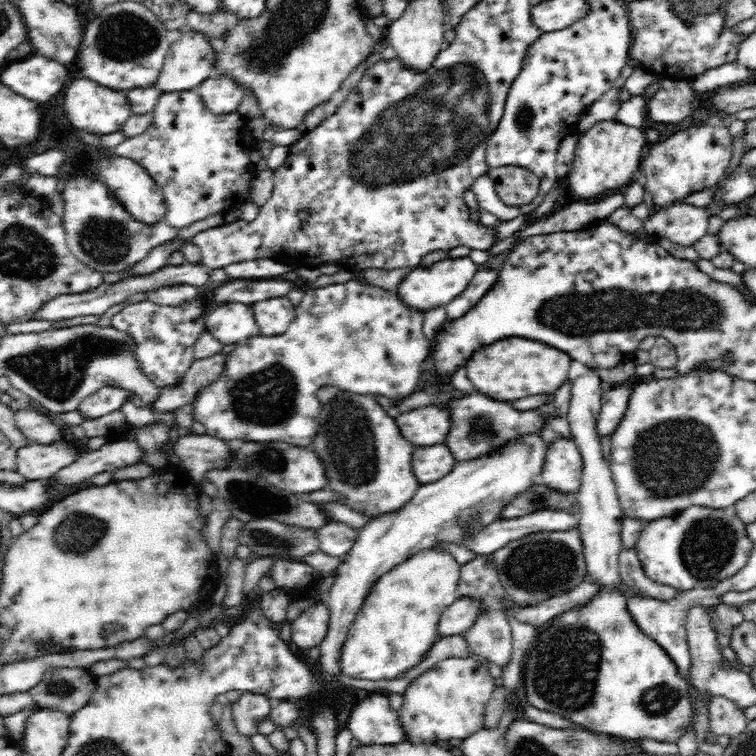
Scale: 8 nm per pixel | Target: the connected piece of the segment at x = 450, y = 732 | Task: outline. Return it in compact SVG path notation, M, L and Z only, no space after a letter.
M447 658L427 668L409 684L399 715L408 722L408 730L418 736L462 740L485 728L486 705L496 687L496 679L478 658Z

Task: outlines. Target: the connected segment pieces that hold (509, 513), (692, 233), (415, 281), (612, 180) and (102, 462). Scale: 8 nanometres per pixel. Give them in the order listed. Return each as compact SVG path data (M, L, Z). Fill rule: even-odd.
M542 484L530 486L528 490L516 494L502 507L499 518L501 520L520 518L542 510L556 510L575 515L579 510L577 494L560 493Z
M676 201L640 221L647 234L692 246L708 235L708 212L688 202Z
M470 257L448 258L428 266L420 266L407 272L394 290L404 303L424 312L437 306L445 306L468 286L477 272L477 264Z
M616 118L600 120L600 122L596 122L595 125L579 133L572 170L569 170L565 178L566 182L570 182L571 192L578 194L578 196L588 196L588 201L592 201L592 196L600 196L600 194L618 190L622 186L626 187L626 184L630 184L630 180L634 180L634 172L638 171L638 166L642 164L642 150L649 144L650 139L644 132L626 125Z
M135 438L107 441L100 450L79 456L72 464L52 476L50 481L57 486L57 489L70 488L99 472L114 472L132 464L140 464L144 460L146 451L140 447Z

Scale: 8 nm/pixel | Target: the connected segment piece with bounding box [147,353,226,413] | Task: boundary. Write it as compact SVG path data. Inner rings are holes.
M218 353L209 358L195 360L188 372L175 385L164 386L158 392L158 398L147 404L152 413L170 413L188 407L200 388L208 386L214 378L220 376L226 356Z

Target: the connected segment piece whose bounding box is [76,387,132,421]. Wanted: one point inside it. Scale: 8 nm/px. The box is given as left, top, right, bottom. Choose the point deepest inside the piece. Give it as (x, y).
(107, 400)

